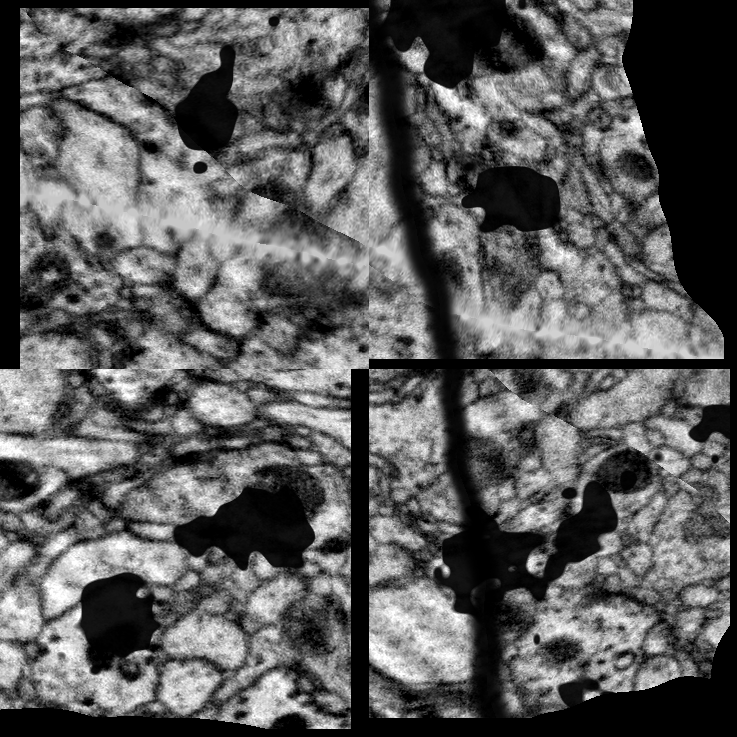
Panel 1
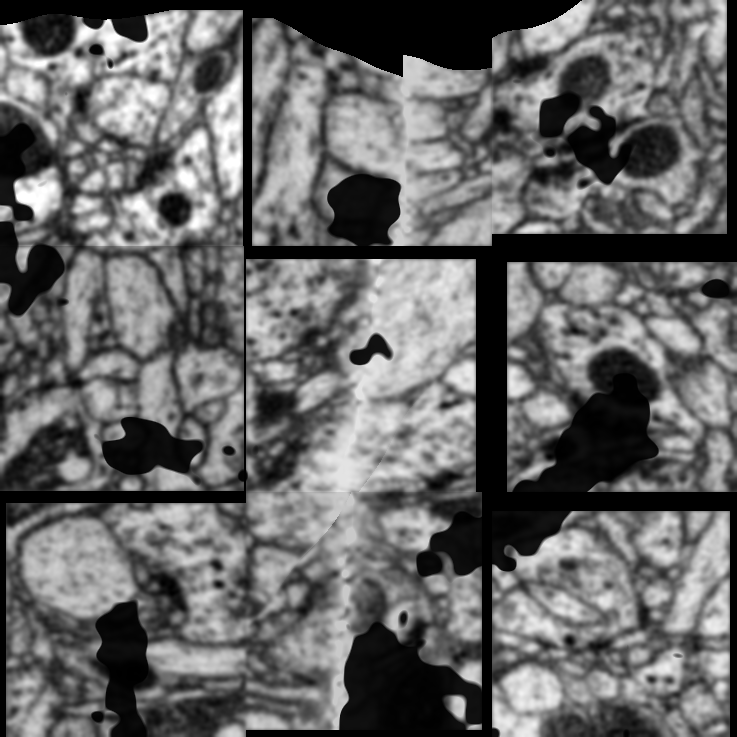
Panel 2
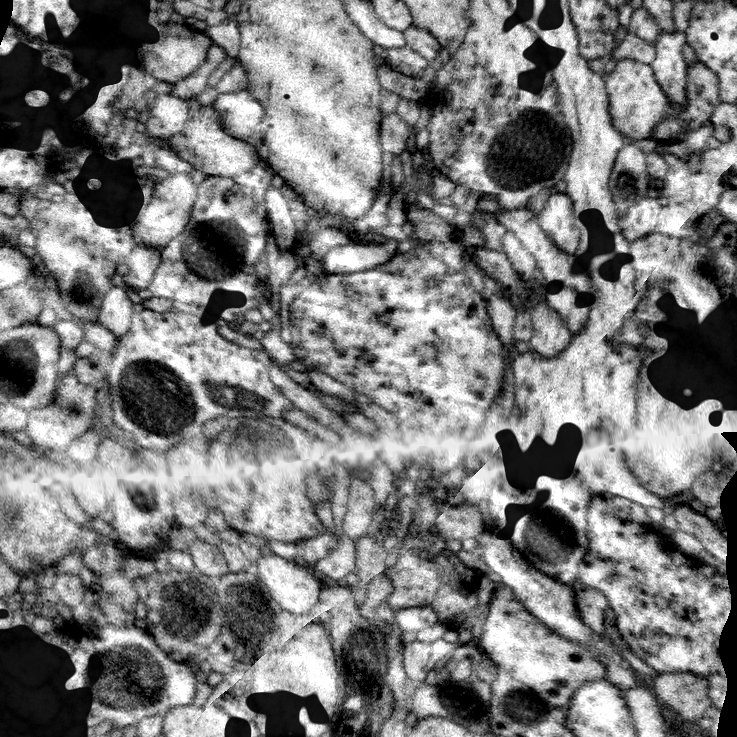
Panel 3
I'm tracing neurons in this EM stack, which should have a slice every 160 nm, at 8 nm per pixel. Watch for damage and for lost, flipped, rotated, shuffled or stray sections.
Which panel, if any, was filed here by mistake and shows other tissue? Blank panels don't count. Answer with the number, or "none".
none

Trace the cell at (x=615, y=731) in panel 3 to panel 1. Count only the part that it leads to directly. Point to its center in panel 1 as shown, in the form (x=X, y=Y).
(x=117, y=556)

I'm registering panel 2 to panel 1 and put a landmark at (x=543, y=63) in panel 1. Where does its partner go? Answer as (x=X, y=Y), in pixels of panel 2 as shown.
(x=694, y=165)

